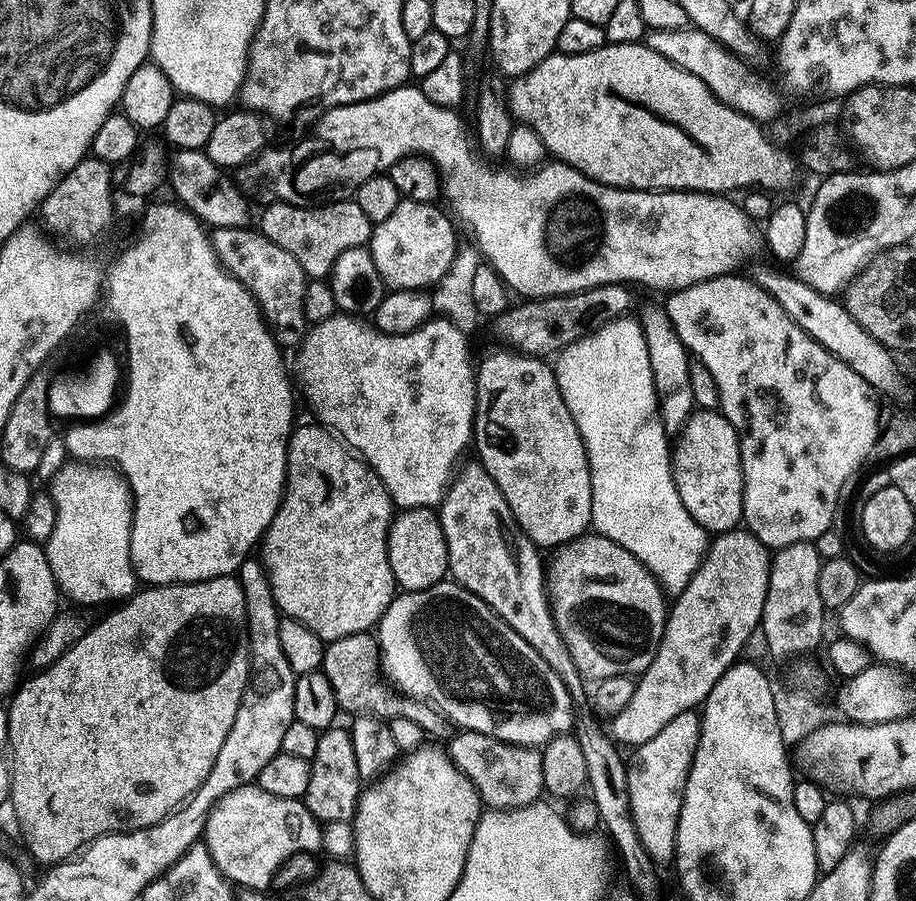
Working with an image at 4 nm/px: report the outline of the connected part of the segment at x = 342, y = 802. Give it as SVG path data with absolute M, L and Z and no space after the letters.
M333 726L320 732L318 747L314 750L314 758L310 762L310 782L306 785L306 794L302 797L312 817L324 824L351 821L356 815L362 791L358 761L354 758L352 733L347 727L340 727Z

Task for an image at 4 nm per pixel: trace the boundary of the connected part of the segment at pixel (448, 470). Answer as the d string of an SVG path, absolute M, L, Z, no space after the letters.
M337 314L335 316L331 316L330 318L326 318L326 322L318 322L317 324L311 325L307 334L304 336L303 342L300 343L300 347L298 349L298 355L300 355L300 357L297 358L296 364L298 367L300 367L300 384L302 387L304 387L304 396L306 399L308 399L309 406L316 411L317 417L315 416L315 419L319 421L323 427L335 432L336 435L339 436L349 448L353 449L356 455L359 456L369 468L371 468L373 474L375 474L378 479L384 483L386 490L392 495L393 505L395 505L397 509L403 510L405 508L427 508L432 510L437 506L440 506L443 503L449 487L454 480L454 473L458 468L458 465L456 466L456 459L458 459L459 456L467 450L467 448L469 451L470 445L473 443L474 425L476 422L476 368L474 367L474 360L472 364L472 352L470 349L468 349L468 340L469 337L464 333L464 331L445 318L429 318L425 320L420 327L415 328L413 332L406 334L405 336L388 336L385 334L385 332L377 332L371 323L365 322L363 319L355 316L349 316L347 314Z

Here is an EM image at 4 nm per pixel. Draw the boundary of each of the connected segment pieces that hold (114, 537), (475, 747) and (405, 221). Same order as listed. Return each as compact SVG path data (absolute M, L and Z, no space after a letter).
M70 464L53 476L52 484L48 486L48 493L54 498L58 519L54 533L45 541L44 549L59 593L84 606L96 606L106 601L110 602L109 604L122 602L135 595L138 581L130 554L134 501L127 481L114 472L112 474L100 470L88 470L78 464Z
M460 730L455 734L457 736L446 744L448 757L453 766L471 782L489 809L526 808L545 795L542 758L535 747L508 744L504 740L496 740L477 732Z
M401 198L390 218L374 225L370 251L374 266L378 266L378 274L389 289L401 292L428 290L450 270L458 247L457 225L443 207L436 207L440 206Z

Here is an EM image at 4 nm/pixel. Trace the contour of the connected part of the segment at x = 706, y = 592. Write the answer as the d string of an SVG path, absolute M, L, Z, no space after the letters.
M733 530L719 533L709 543L708 553L694 578L682 590L680 595L671 601L668 621L662 634L662 642L654 654L654 662L643 669L636 680L634 698L621 712L611 717L612 730L610 736L617 745L629 744L635 746L642 742L650 742L666 722L678 718L678 714L691 712L697 706L703 705L704 699L714 690L718 678L732 664L737 663L744 643L752 636L752 631L761 627L764 618L764 603L768 589L768 569L770 567L770 552L751 532Z

